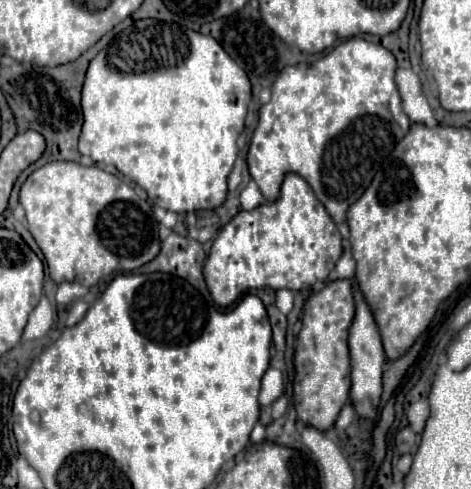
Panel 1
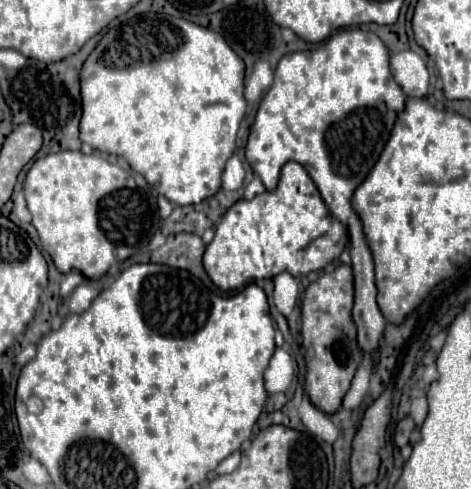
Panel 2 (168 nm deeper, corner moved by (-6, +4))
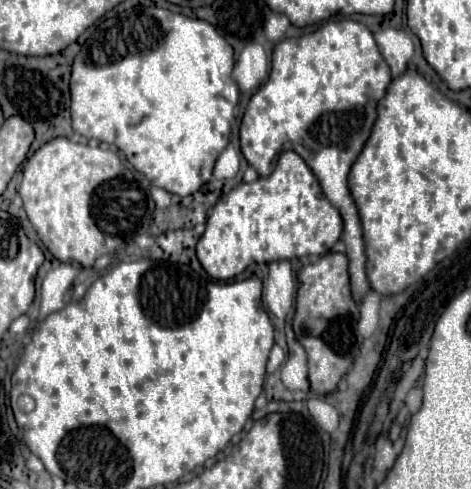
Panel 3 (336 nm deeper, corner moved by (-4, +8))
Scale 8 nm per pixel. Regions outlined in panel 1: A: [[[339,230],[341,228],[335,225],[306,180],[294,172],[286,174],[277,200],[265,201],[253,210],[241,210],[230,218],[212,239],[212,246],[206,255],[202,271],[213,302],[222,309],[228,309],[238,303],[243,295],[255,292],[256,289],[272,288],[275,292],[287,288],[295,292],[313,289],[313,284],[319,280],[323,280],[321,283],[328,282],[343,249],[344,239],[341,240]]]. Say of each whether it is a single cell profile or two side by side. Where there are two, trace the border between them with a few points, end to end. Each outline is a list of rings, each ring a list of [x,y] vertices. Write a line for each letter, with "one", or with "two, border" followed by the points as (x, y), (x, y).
A: one

